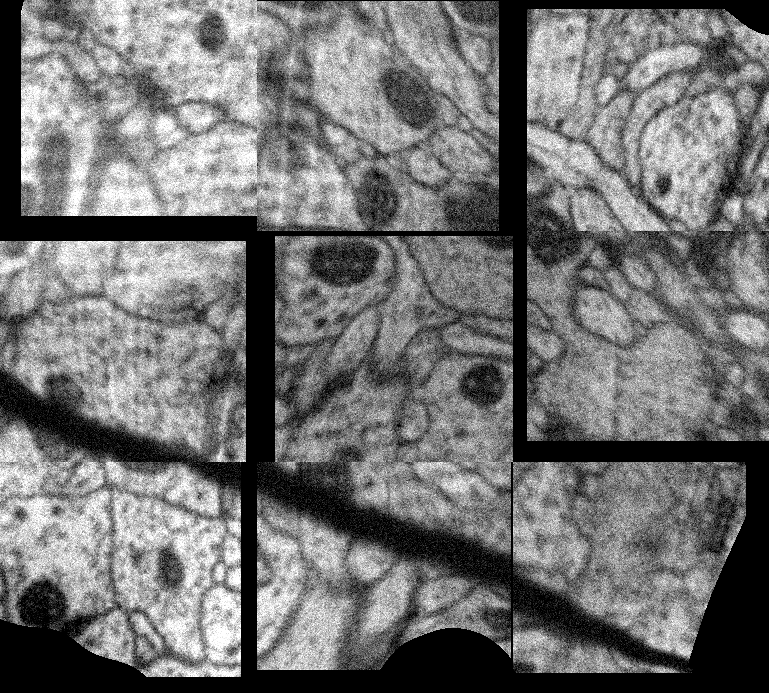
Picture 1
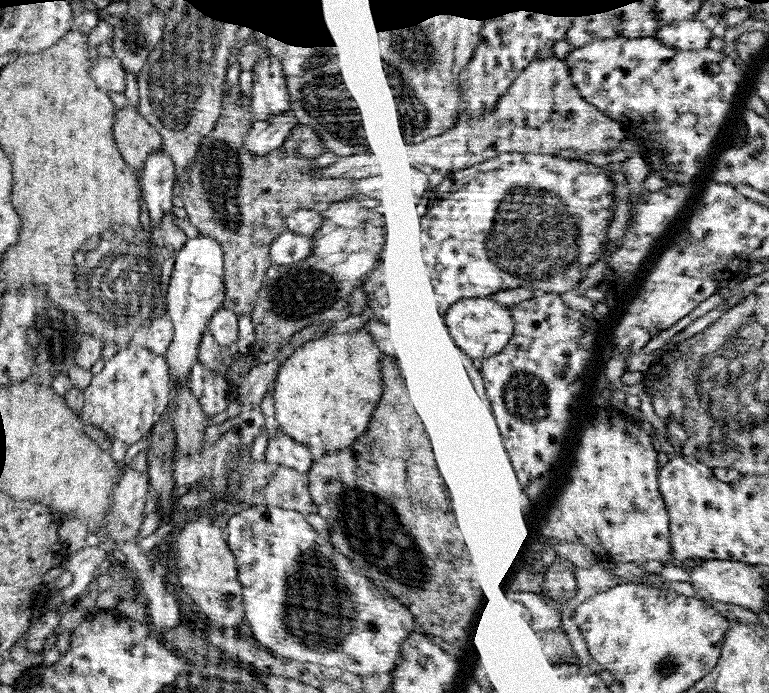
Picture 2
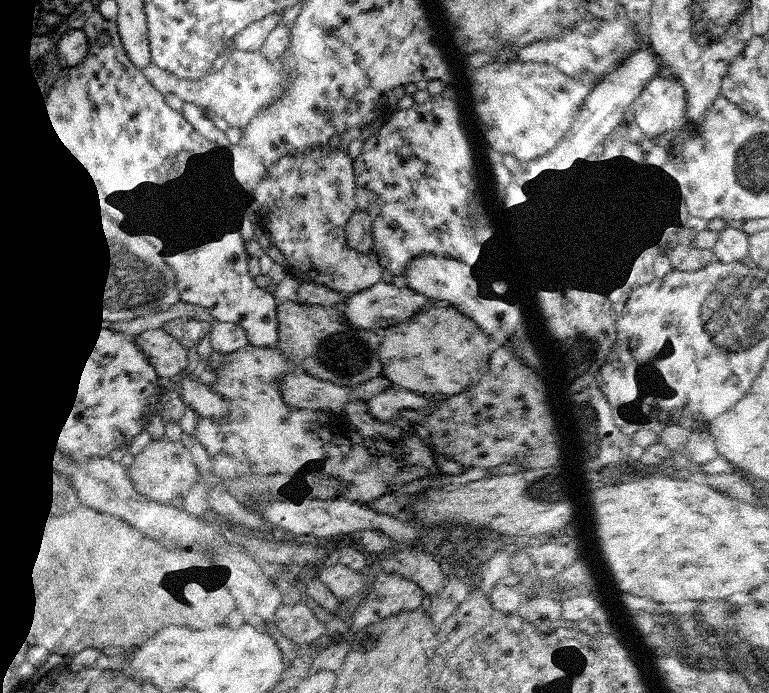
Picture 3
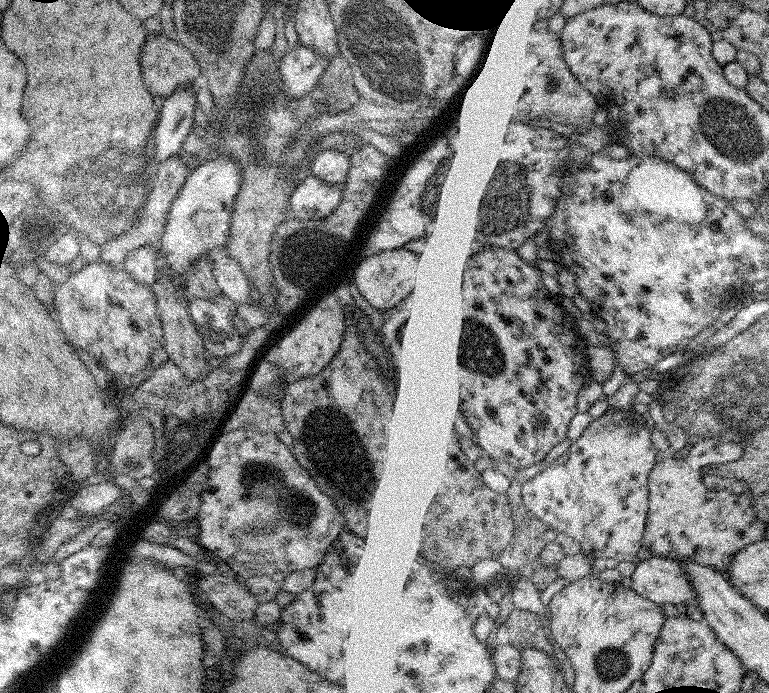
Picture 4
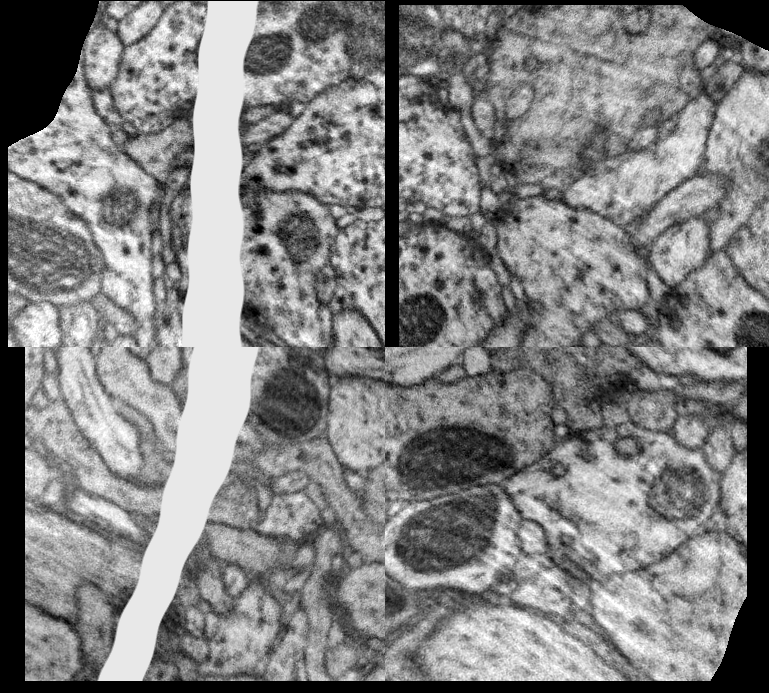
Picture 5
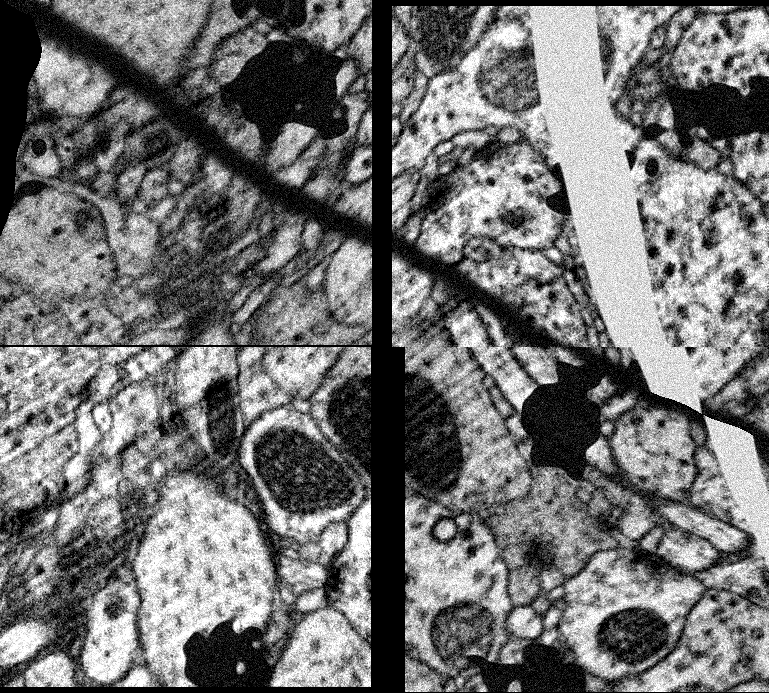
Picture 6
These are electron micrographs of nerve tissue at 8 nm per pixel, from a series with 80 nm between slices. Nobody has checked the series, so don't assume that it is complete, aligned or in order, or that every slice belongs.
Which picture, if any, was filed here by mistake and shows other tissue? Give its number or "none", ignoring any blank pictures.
1

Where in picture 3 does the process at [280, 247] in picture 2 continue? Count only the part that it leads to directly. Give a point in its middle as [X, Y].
[111, 134]

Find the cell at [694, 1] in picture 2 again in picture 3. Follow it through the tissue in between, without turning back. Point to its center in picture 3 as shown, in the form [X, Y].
[133, 29]

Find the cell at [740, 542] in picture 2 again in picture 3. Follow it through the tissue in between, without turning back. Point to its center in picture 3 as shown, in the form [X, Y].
[591, 47]

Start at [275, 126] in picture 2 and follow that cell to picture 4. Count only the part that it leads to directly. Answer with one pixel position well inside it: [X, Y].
[301, 70]

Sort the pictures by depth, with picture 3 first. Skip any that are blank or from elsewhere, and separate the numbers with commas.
3, 6, 5, 4, 2

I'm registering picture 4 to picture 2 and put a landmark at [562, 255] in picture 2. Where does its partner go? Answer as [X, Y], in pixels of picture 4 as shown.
[521, 218]

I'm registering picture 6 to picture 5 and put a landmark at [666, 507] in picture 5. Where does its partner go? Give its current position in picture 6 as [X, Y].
[446, 631]

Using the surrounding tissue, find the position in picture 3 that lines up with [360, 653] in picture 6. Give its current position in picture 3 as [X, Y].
[761, 399]

